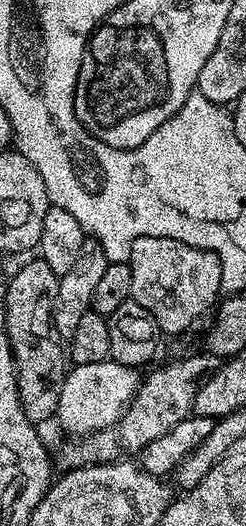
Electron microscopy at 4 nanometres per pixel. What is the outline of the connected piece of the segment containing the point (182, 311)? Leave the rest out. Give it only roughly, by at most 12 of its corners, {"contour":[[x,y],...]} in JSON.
{"contour":[[180,240],[130,246],[130,297],[163,335],[223,293],[218,255]]}

